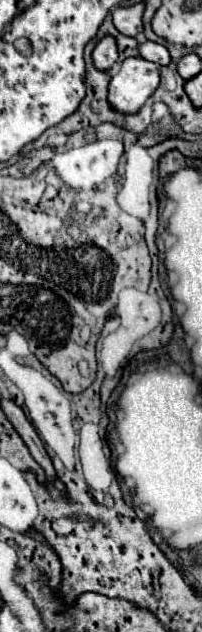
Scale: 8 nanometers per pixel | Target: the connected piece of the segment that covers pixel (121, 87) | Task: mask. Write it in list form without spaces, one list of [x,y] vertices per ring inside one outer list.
[[[127,57],[109,83],[109,103],[123,113],[135,113],[159,85],[159,65],[143,57]]]

